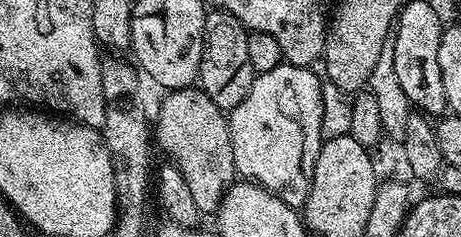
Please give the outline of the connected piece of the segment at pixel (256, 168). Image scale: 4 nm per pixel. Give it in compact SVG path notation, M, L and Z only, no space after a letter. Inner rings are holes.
M280 63L270 73L256 75L250 85L250 93L242 97L237 107L228 115L230 145L234 145L234 165L241 180L265 187L274 197L286 205L303 208L308 200L310 185L314 177L314 165L322 142L322 79L315 75L312 67L295 67Z

